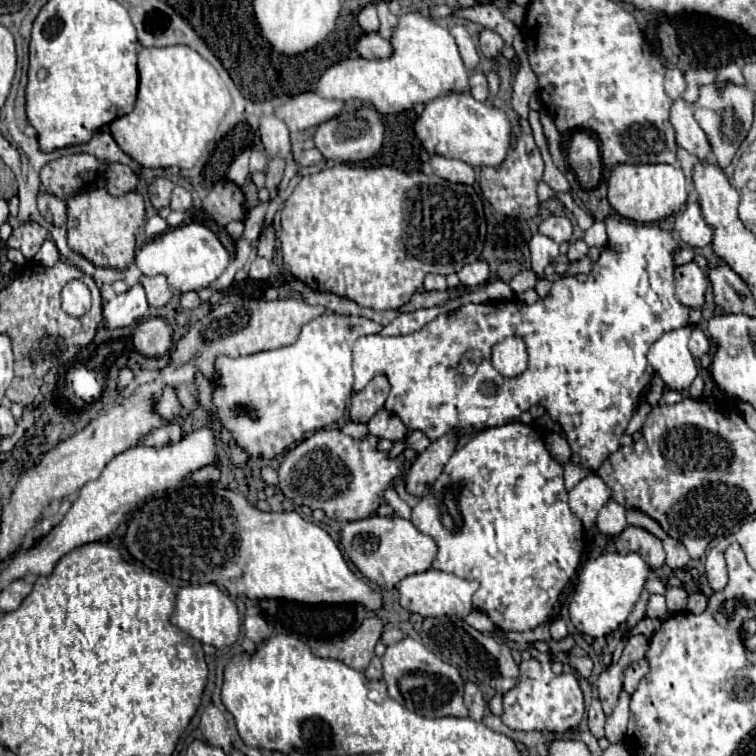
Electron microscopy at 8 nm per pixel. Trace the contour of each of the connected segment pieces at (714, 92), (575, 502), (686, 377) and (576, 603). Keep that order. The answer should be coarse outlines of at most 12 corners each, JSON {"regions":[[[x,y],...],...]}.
{"regions":[[[748,87],[700,89],[694,117],[726,169],[752,125]],[[590,473],[568,493],[570,509],[594,527],[610,489]],[[690,327],[668,331],[648,361],[668,389],[686,391],[698,375]],[[602,553],[578,573],[570,621],[590,637],[624,625],[650,567]]]}

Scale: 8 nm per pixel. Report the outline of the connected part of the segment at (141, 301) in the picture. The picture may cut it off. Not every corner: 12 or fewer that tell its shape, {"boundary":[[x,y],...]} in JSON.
{"boundary":[[130,285],[104,305],[106,327],[126,327],[148,311],[144,287]]}

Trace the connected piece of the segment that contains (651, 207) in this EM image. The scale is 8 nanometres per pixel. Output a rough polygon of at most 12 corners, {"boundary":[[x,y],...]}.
{"boundary":[[616,165],[608,201],[654,223],[686,203],[674,165]]}

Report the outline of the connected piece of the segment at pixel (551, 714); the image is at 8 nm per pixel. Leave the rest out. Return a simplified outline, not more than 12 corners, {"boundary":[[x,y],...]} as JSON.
{"boundary":[[520,663],[504,693],[510,729],[568,733],[584,717],[574,673]]}

